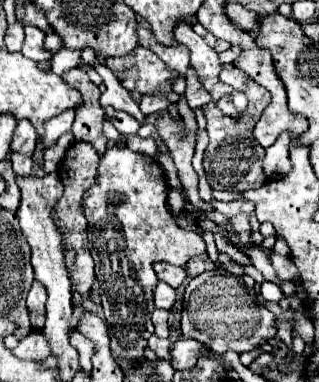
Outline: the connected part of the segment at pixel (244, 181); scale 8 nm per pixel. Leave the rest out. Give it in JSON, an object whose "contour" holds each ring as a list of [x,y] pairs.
{"contour":[[[224,68],[220,72],[220,82],[232,86],[234,90],[242,90],[248,98],[248,108],[244,110],[244,114],[240,118],[224,116],[214,106],[214,102],[210,102],[208,106],[202,108],[204,116],[206,116],[206,122],[208,122],[206,130],[208,130],[208,138],[210,138],[210,142],[204,150],[206,178],[208,178],[208,182],[214,190],[244,192],[244,190],[250,190],[250,188],[260,188],[266,182],[266,174],[264,174],[264,168],[262,168],[266,150],[252,136],[252,128],[258,122],[264,108],[270,104],[272,96],[260,84],[252,82],[252,78],[248,78],[248,74],[244,74],[242,70],[236,70],[236,68]]]}

